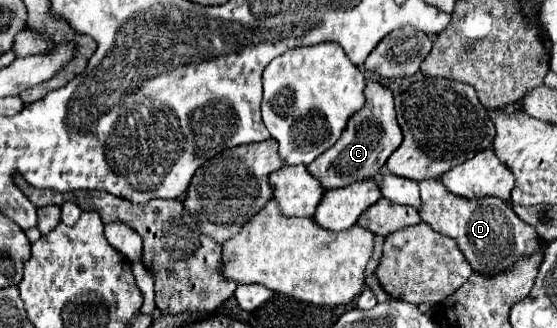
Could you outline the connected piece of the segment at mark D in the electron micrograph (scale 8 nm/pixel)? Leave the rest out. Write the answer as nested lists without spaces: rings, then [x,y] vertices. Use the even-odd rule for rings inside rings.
[[[431,178],[425,182],[419,182],[421,188],[421,220],[429,222],[433,230],[457,240],[461,246],[465,258],[473,266],[475,272],[481,274],[497,274],[513,266],[513,262],[521,254],[531,254],[539,248],[541,240],[533,226],[523,222],[511,208],[511,204],[501,202],[499,198],[457,198],[455,194],[449,194],[445,186],[441,186],[439,178]]]

